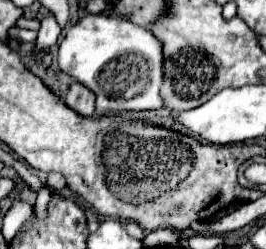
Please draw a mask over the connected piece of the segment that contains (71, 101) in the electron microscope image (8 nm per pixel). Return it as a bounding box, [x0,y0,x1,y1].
[65,82,95,116]

